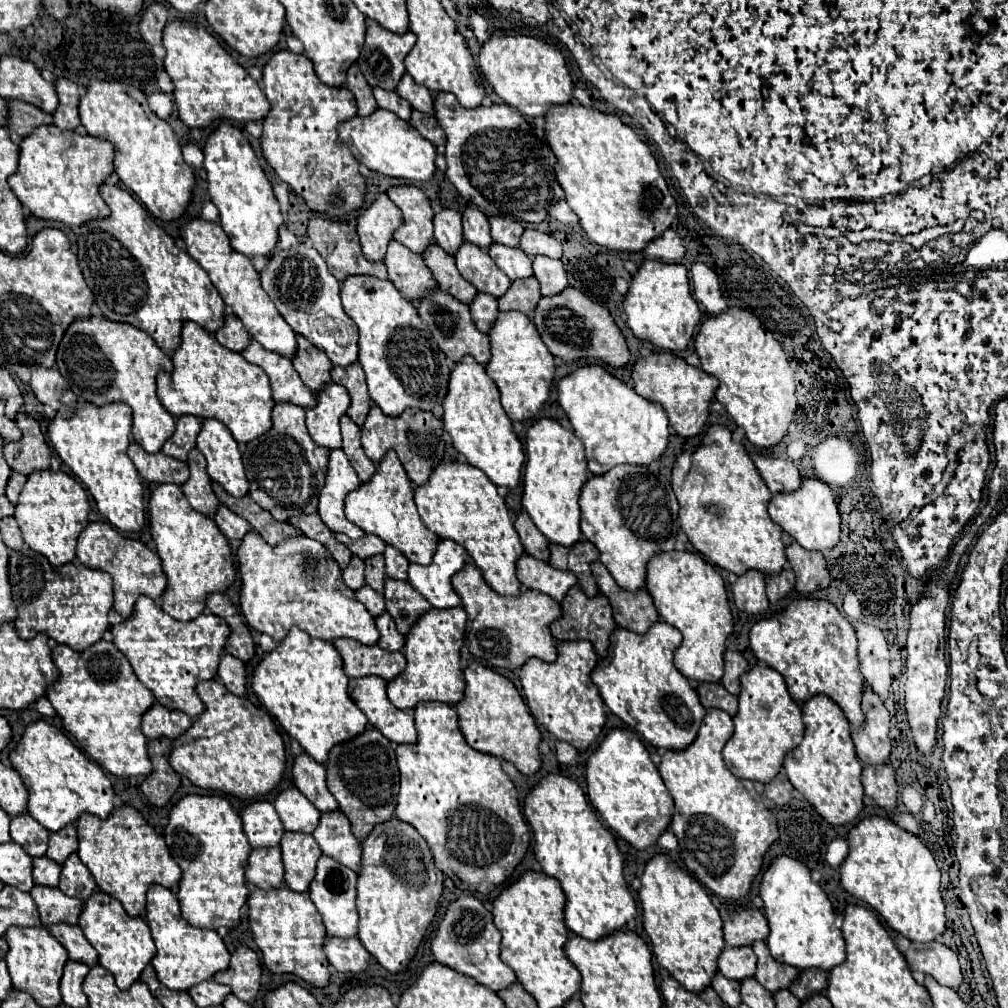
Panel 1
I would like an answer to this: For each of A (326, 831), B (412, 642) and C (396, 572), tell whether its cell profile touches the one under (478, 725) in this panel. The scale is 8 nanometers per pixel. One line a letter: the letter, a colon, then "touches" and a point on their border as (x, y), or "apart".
A: apart
B: touches (464, 687)
C: apart

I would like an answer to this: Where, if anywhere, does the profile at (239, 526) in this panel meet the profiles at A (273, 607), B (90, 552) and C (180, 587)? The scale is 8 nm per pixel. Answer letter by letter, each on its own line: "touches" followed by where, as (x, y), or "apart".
A: touches (245, 534)
B: apart
C: touches (219, 528)

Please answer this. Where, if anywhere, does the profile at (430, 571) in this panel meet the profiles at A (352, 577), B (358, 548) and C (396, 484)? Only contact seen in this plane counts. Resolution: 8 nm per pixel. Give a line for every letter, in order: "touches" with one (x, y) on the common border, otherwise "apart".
A: apart
B: apart
C: touches (432, 557)

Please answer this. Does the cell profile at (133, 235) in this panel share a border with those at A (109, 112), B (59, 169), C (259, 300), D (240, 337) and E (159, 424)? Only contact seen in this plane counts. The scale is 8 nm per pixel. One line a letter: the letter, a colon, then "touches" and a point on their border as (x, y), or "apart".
A: touches (138, 200)
B: touches (105, 203)
C: touches (209, 279)
D: touches (223, 323)
E: touches (139, 329)

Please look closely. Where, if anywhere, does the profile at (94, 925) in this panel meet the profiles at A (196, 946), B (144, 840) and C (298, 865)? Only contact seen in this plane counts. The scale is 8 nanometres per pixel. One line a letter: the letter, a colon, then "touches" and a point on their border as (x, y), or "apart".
A: touches (151, 937)
B: touches (119, 903)
C: apart

